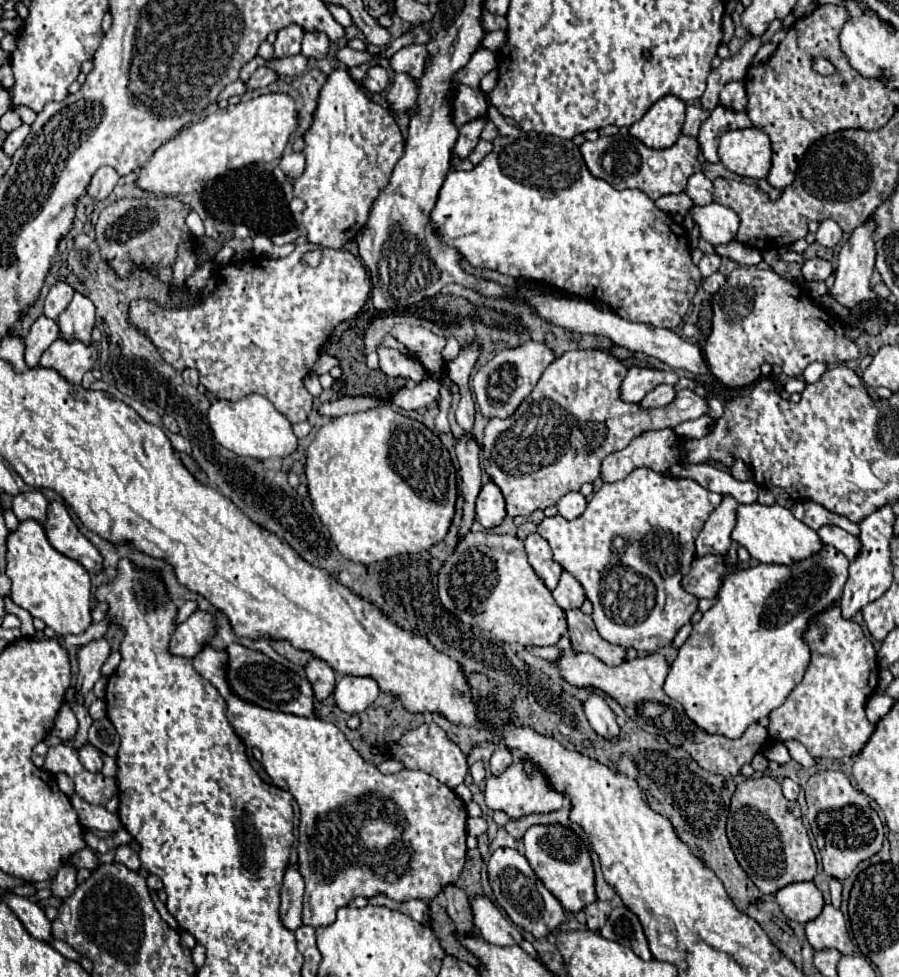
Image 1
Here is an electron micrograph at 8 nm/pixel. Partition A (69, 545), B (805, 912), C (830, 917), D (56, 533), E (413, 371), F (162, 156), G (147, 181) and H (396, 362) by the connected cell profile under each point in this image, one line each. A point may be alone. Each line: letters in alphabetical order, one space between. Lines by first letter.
A D
B
C
E H
F G

